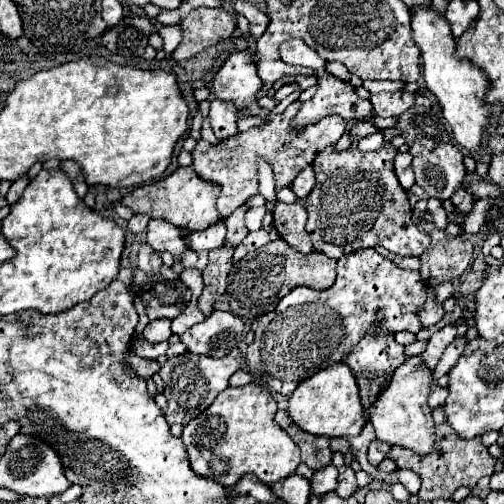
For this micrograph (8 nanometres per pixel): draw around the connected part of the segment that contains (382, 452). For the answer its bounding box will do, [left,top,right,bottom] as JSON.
[367,439,391,465]

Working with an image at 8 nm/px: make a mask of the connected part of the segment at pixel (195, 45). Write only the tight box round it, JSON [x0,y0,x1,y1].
[173,7,237,61]

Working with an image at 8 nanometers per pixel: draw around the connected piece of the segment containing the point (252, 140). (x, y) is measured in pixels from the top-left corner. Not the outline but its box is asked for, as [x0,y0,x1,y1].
[191,101,345,219]

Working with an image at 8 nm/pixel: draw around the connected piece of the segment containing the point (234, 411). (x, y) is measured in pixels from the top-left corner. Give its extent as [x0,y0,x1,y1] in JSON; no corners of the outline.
[181,383,301,487]

